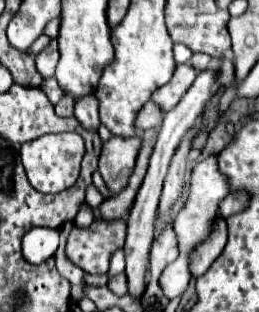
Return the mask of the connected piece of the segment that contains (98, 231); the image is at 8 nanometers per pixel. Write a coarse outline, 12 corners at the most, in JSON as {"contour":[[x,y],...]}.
{"contour":[[125,220],[74,225],[66,255],[85,272],[105,274],[125,244]]}

